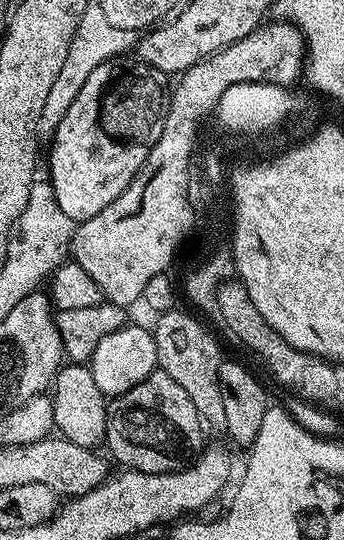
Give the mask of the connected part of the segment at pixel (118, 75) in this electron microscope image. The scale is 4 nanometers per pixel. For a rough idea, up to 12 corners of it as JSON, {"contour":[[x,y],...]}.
{"contour":[[156,67],[91,69],[51,137],[59,209],[95,217],[166,134]]}

